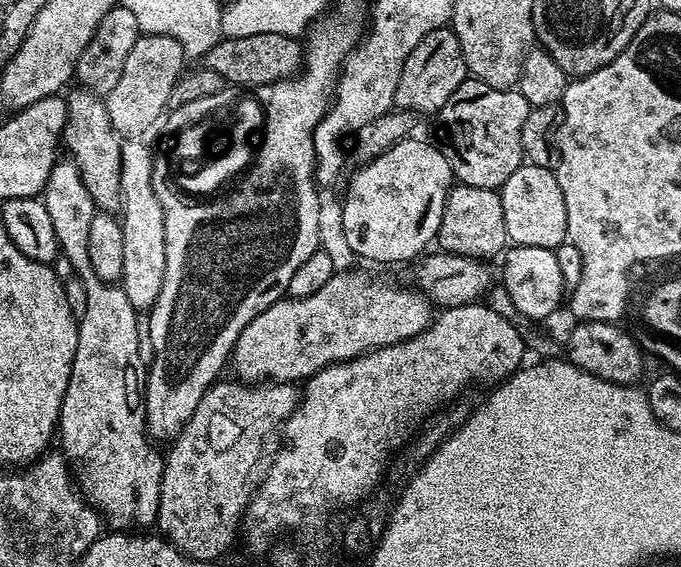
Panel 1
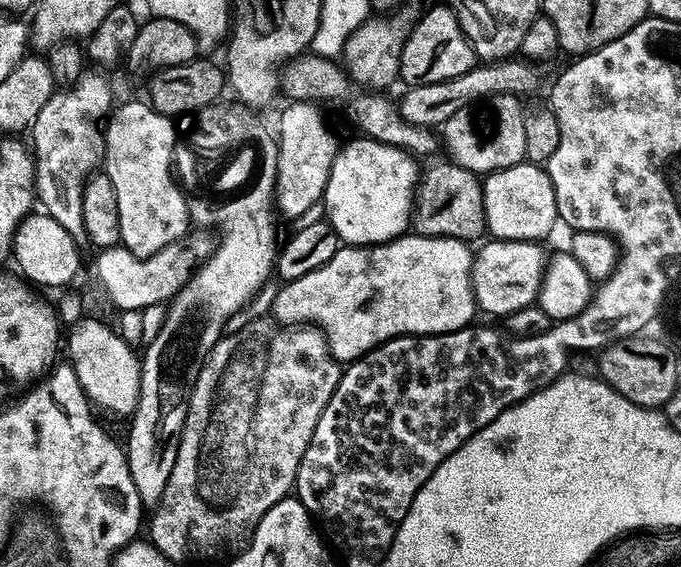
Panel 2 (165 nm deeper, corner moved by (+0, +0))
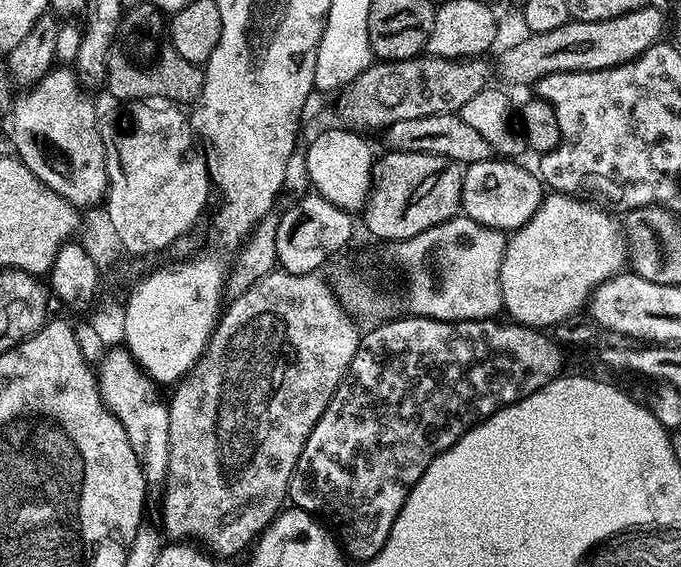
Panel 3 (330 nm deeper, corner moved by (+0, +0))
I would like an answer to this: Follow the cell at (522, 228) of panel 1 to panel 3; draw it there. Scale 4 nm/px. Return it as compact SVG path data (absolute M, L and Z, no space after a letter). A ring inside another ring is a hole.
M493 158L464 168L460 206L463 215L484 228L515 230L536 213L545 195L542 181L535 171L527 172L520 162L508 158Z

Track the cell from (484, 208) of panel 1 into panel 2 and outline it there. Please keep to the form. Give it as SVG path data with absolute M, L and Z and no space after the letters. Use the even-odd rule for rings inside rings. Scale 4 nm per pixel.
M445 162L436 164L419 177L412 202L410 228L417 236L449 236L472 242L484 227L484 189L477 173L462 166Z

